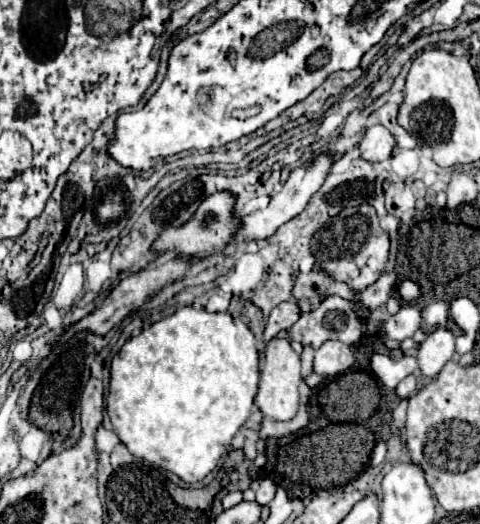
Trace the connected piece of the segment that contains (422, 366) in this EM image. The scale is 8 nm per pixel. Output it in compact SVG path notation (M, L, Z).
M447 328L433 330L419 348L419 370L425 378L435 378L455 354L455 336Z

